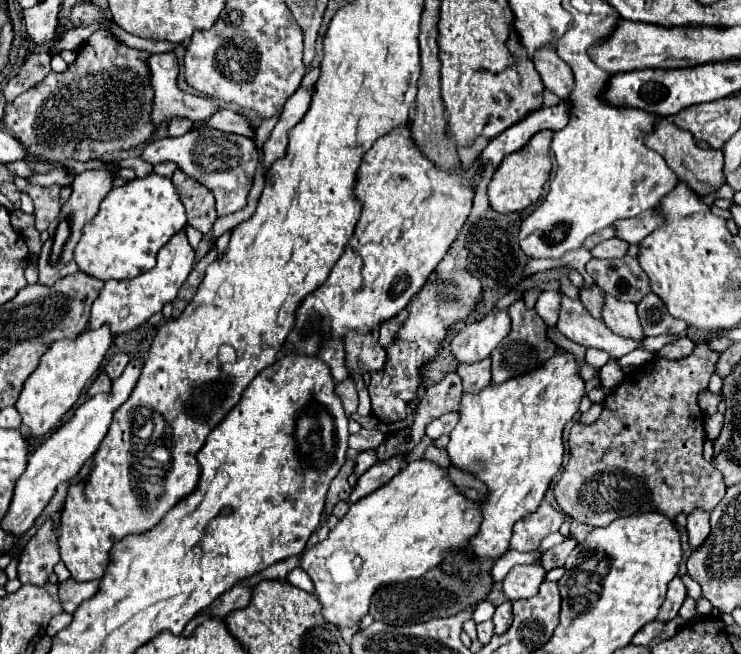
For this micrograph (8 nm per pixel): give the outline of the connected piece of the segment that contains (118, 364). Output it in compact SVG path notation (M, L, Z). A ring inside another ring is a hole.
M117 353L117 355L113 355L113 357L109 359L109 363L105 365L105 373L107 373L111 379L117 379L117 377L123 373L123 369L127 367L127 363L129 363L129 357L127 357L125 353Z

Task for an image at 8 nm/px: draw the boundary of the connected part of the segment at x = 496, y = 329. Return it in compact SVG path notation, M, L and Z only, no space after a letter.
M491 309L481 321L465 325L465 329L453 337L451 353L459 363L475 363L491 355L491 351L511 331L511 319L507 309Z

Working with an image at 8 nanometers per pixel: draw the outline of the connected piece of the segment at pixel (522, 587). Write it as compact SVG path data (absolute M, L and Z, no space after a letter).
M515 565L503 579L503 591L511 601L533 597L537 595L545 573L547 571L541 565Z

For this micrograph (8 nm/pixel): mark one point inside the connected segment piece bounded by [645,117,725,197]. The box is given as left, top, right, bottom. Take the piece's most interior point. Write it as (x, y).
(701, 168)

